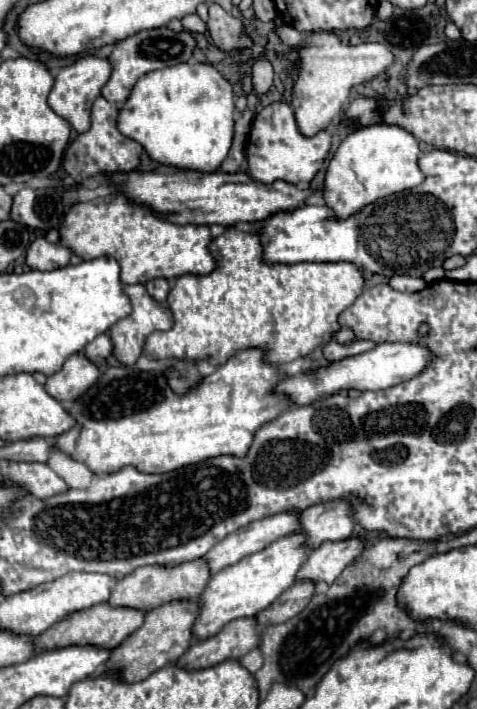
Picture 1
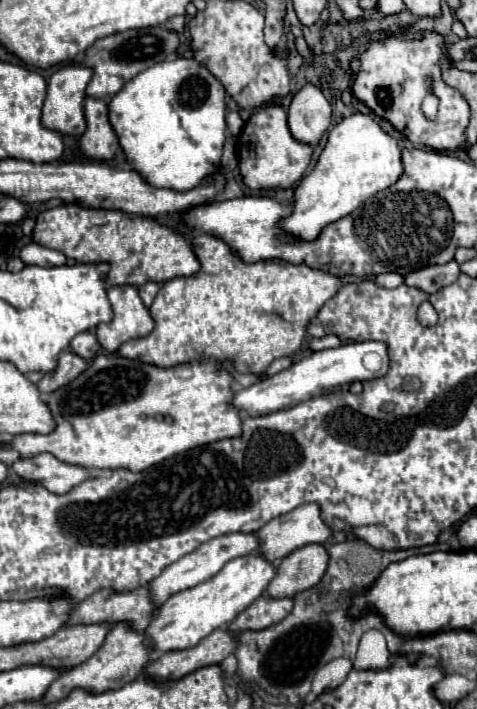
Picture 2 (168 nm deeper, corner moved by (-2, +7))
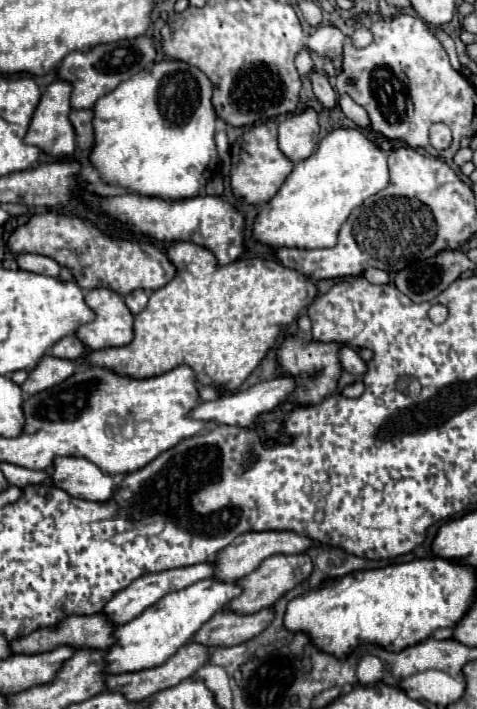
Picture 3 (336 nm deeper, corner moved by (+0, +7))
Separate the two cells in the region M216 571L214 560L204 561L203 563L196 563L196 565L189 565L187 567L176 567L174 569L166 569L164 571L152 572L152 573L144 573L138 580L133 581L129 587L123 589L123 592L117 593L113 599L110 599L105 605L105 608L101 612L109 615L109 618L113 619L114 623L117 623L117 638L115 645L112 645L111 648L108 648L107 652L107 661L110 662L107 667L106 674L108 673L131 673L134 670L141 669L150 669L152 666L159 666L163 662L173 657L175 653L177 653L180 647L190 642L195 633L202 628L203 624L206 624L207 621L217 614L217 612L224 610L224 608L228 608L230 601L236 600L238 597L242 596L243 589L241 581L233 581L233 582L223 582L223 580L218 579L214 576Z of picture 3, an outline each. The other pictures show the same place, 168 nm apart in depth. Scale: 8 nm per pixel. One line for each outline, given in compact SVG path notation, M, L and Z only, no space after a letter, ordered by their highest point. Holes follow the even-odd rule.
M209 560L187 567L144 573L138 580L133 581L129 587L123 589L123 592L117 593L113 599L110 599L101 612L108 614L109 618L113 619L113 622L117 623L117 625L125 625L128 621L134 621L145 609L151 607L151 605L168 595L168 593L193 585L196 581L214 577L215 571L214 560Z
M215 576L168 593L145 609L134 621L117 625L118 640L108 648L106 659L110 664L106 674L131 673L161 665L173 657L180 647L190 642L203 624L210 621L217 612L228 608L230 601L236 600L242 594L241 581L223 582Z

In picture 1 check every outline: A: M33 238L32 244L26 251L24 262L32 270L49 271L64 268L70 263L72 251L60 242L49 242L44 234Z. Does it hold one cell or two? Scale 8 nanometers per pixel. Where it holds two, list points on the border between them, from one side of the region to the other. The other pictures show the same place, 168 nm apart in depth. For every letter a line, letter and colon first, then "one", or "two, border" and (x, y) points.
A: one

